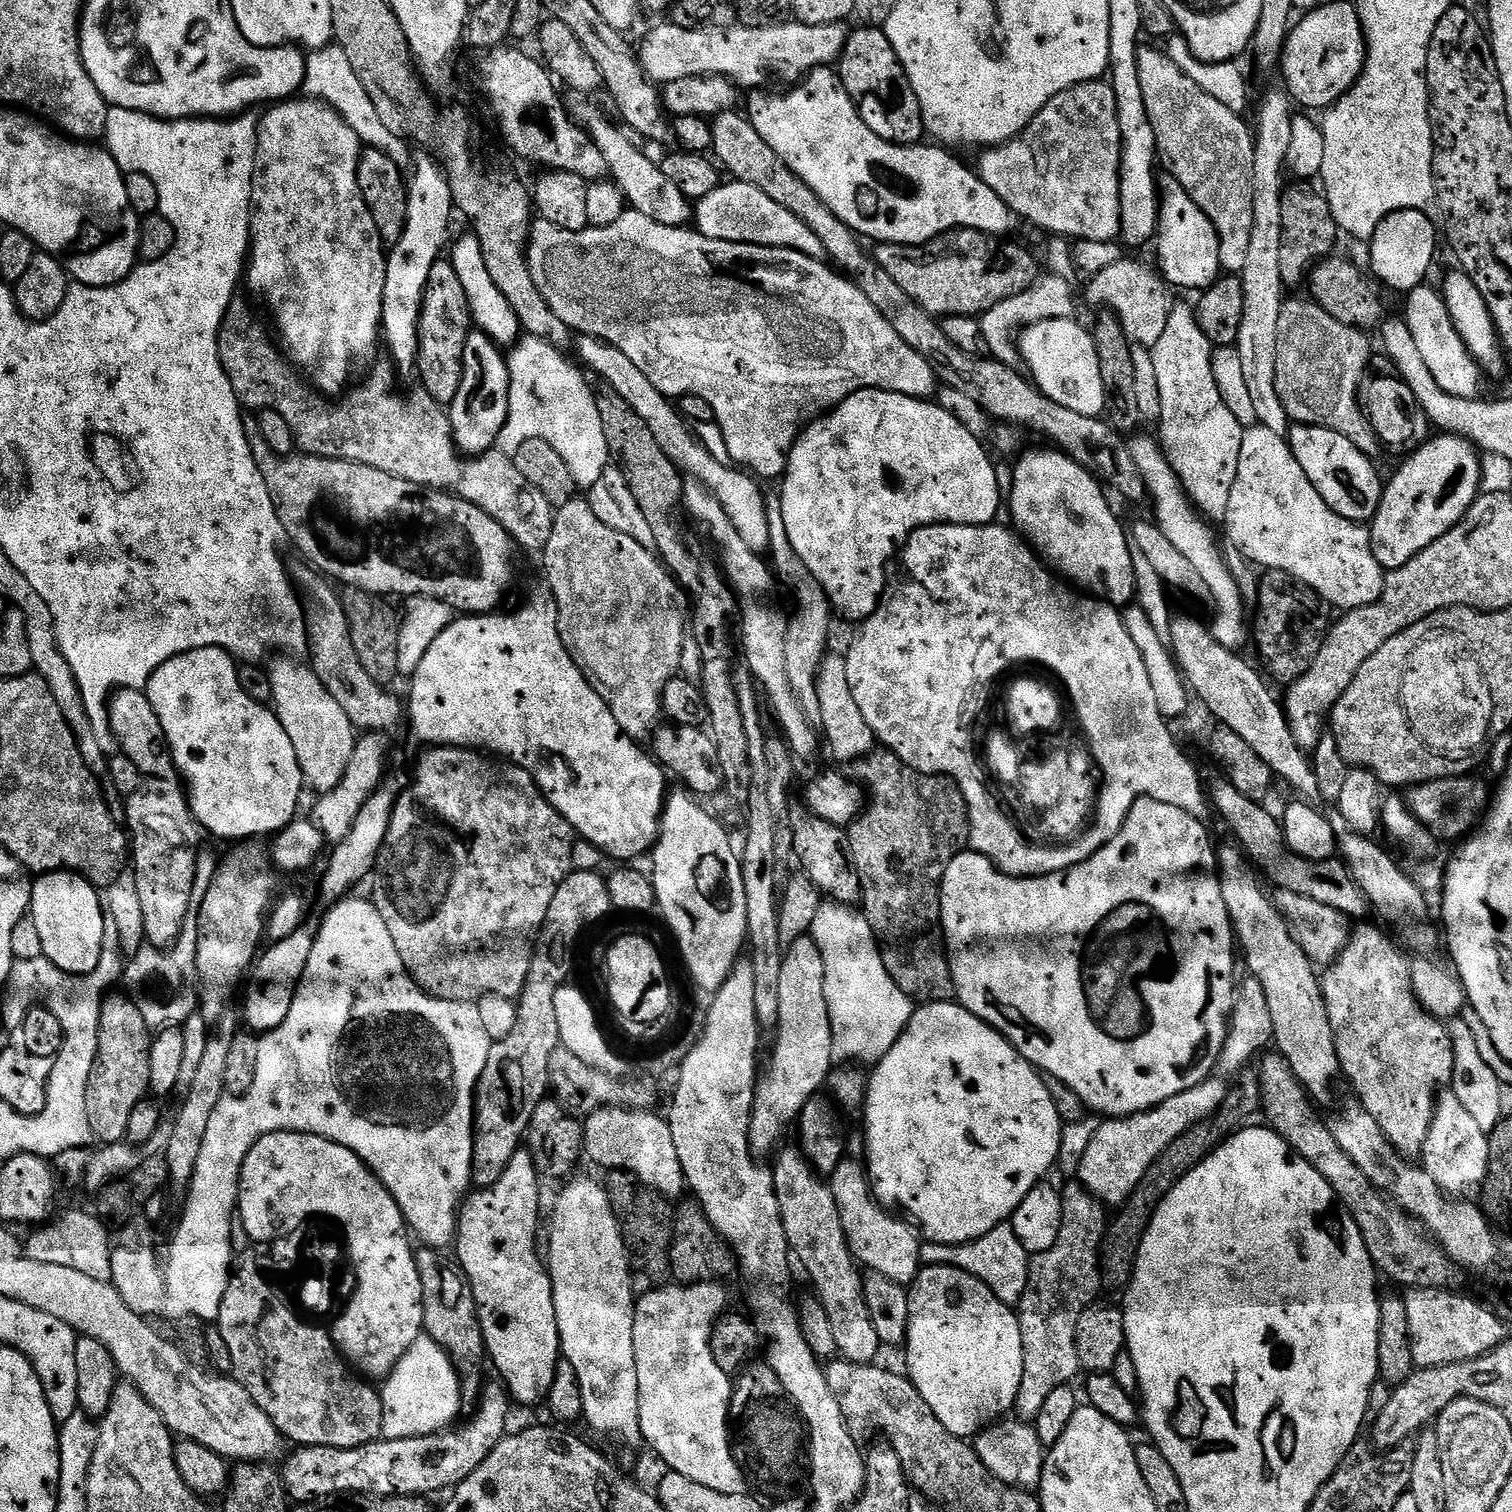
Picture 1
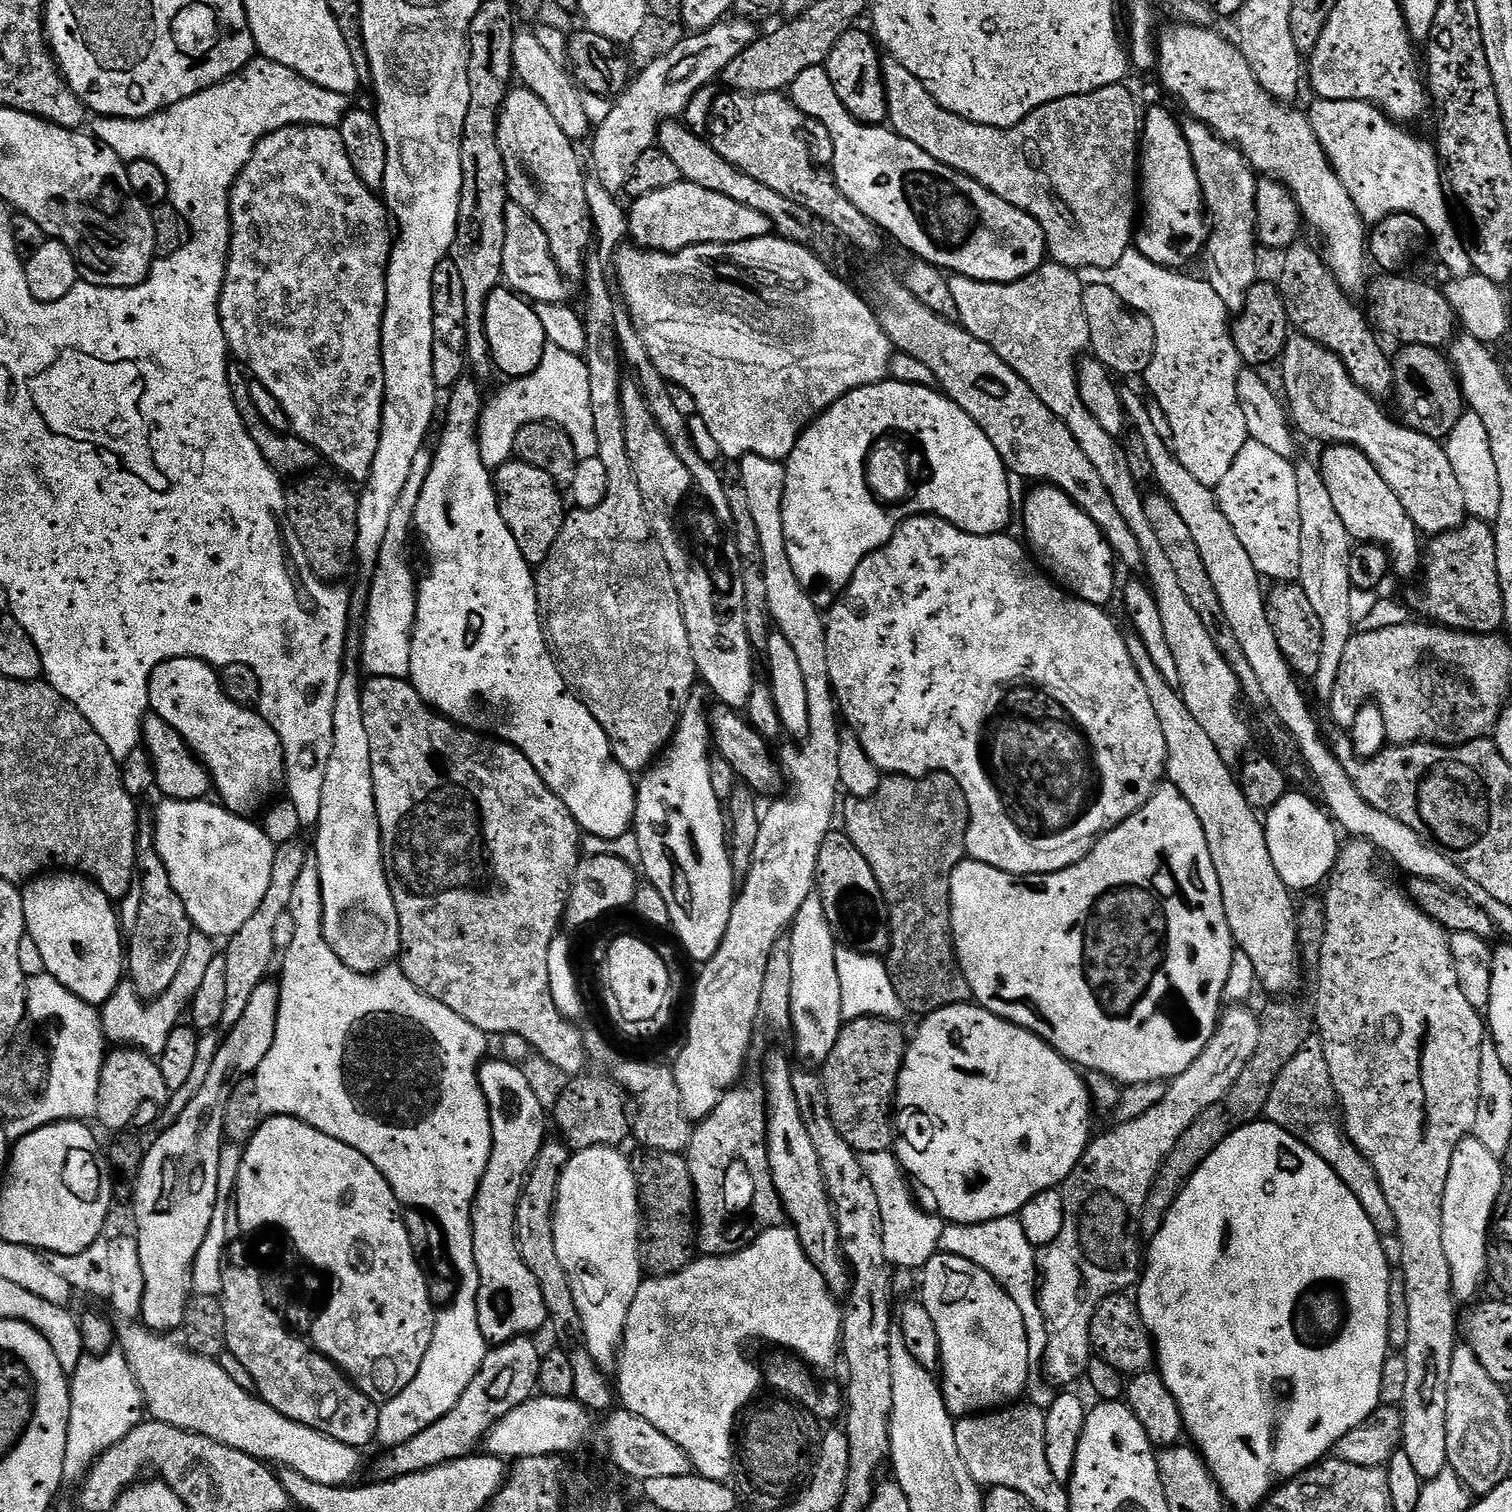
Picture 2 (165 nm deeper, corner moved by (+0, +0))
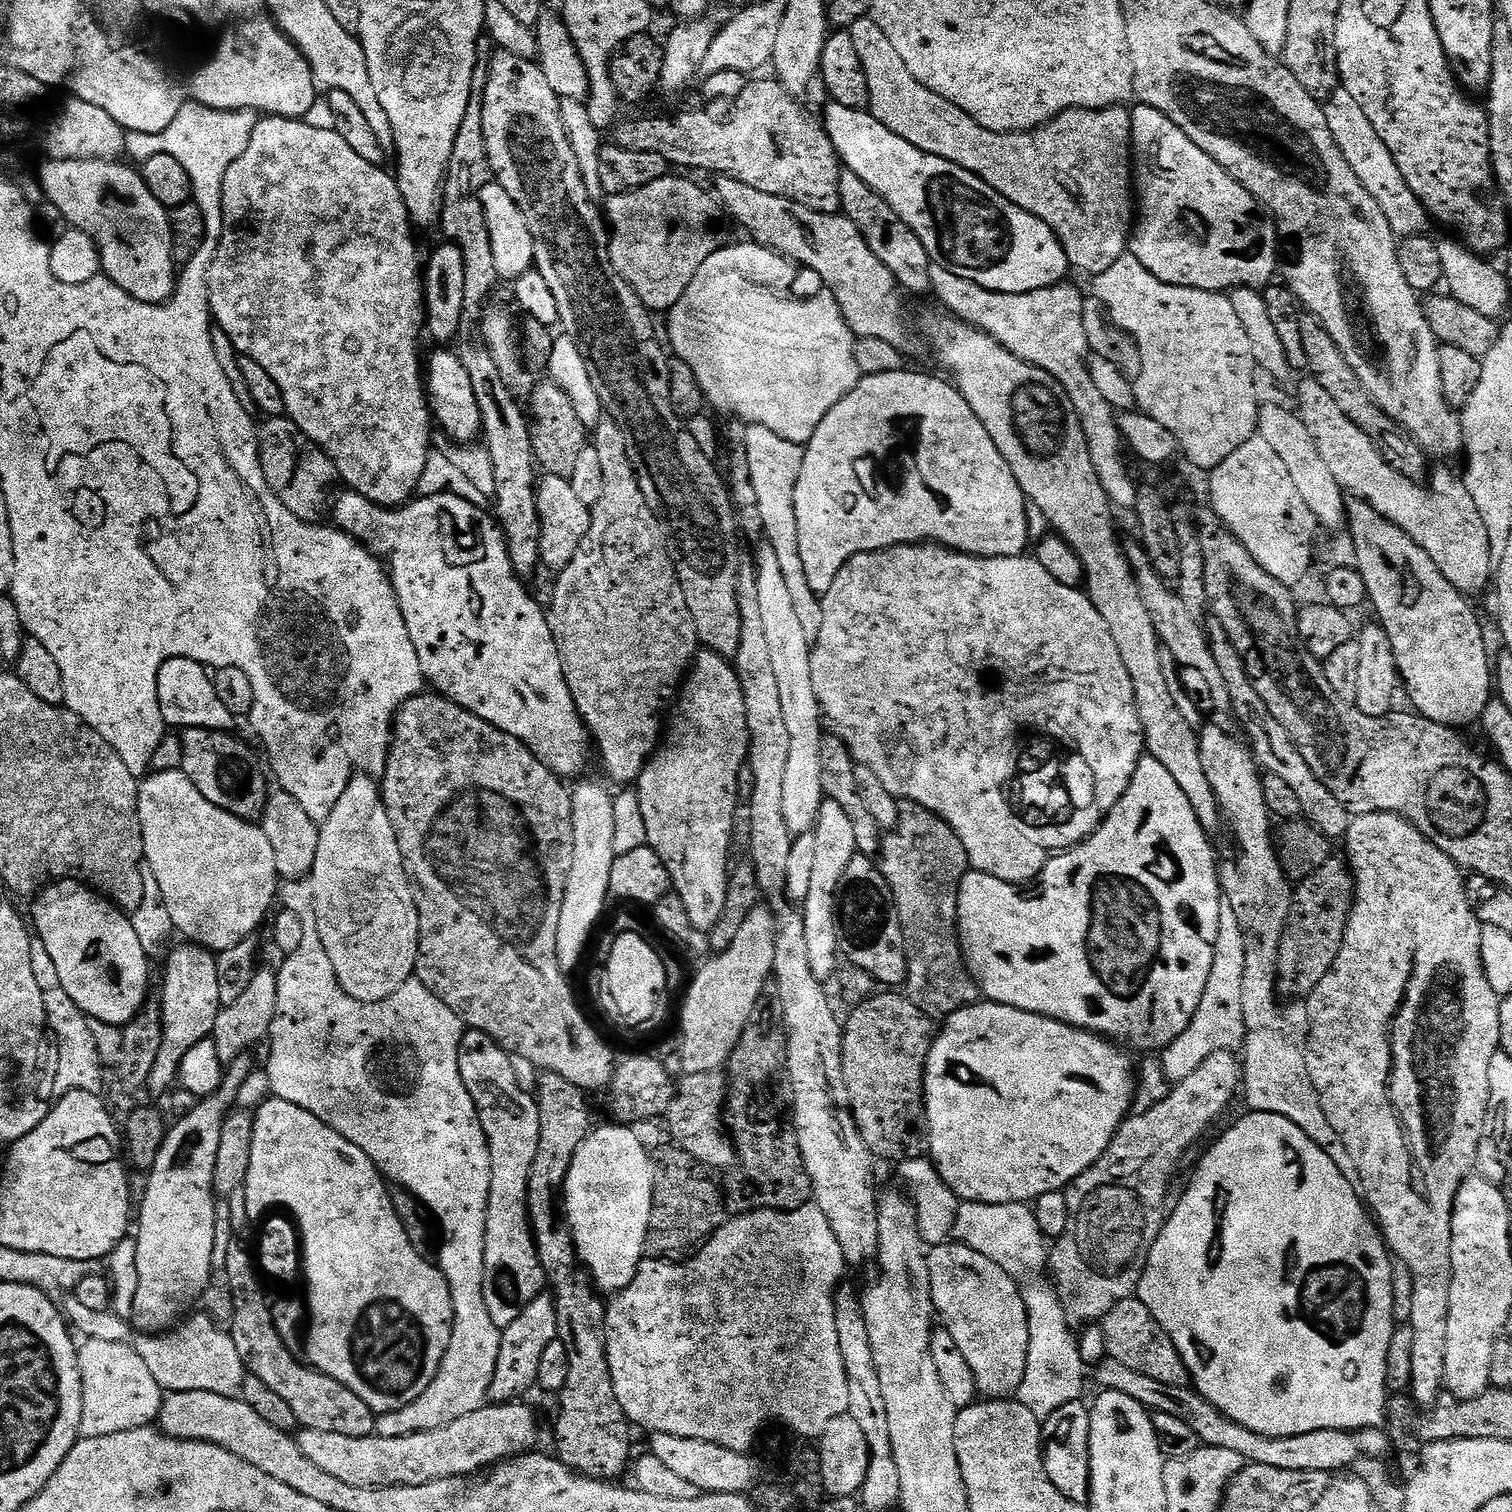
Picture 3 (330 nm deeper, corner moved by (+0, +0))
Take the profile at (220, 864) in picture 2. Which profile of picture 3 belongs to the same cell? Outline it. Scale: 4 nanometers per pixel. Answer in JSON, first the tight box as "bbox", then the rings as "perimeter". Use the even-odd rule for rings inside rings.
{"bbox":[138,770,278,954],"perimeter":[[[179,770],[175,772],[152,772],[139,781],[139,786],[138,814],[140,815],[142,838],[144,839],[146,868],[147,871],[154,874],[154,878],[158,878],[158,890],[162,890],[166,910],[170,910],[173,929],[177,933],[181,932],[184,935],[181,937],[185,941],[200,944],[216,954],[226,951],[230,946],[238,946],[238,942],[249,939],[253,935],[252,931],[263,922],[264,915],[266,915],[266,920],[269,913],[273,911],[272,899],[275,901],[278,896],[278,877],[274,866],[274,849],[270,846],[270,841],[267,840],[263,827],[238,819],[234,814],[214,806],[214,802],[206,802],[206,798],[202,798],[202,794],[198,794],[198,786],[194,786],[194,782],[190,782],[190,778],[186,778],[186,774]]]}

